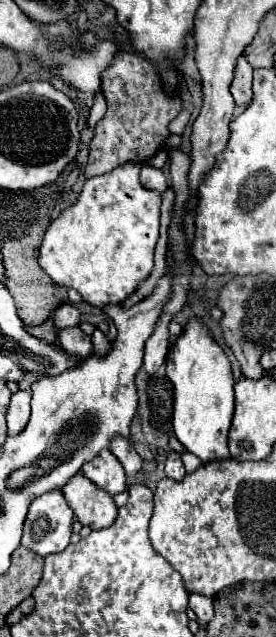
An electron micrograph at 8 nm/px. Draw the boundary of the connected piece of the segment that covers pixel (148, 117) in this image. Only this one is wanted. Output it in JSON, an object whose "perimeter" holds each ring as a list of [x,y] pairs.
{"perimeter":[[[118,52],[112,66],[102,76],[102,94],[108,102],[108,112],[94,130],[88,162],[84,166],[86,178],[106,174],[124,162],[146,162],[168,138],[168,124],[182,110],[178,96],[168,98],[162,92],[156,68],[132,52]]]}

